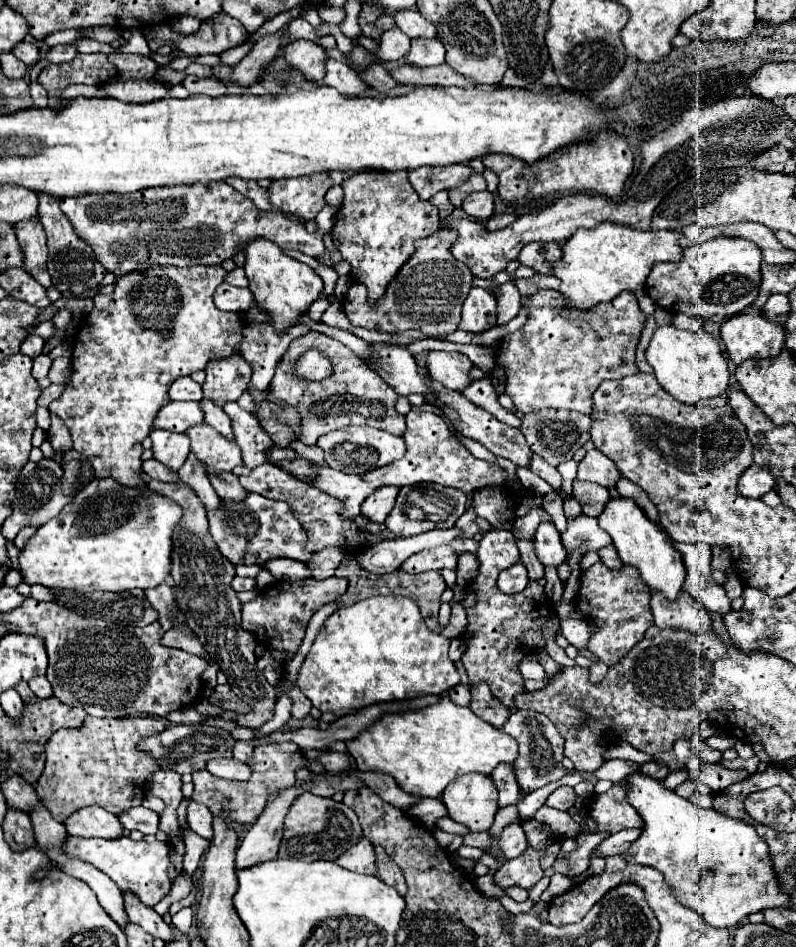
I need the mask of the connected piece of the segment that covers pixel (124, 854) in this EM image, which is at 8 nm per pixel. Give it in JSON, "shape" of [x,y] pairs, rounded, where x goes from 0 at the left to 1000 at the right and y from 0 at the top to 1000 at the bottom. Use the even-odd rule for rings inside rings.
{"shape":[[[87,883],[84,885],[84,902],[87,904],[97,904],[112,912],[117,912],[119,917],[124,917],[127,921],[132,921],[147,936],[152,942],[167,942],[170,946],[175,946],[175,950],[192,959],[197,952],[202,952],[212,940],[215,940],[215,927],[210,925],[215,908],[212,908],[212,891],[210,889],[170,889],[160,883],[147,885],[147,887],[129,887],[129,885],[94,885]]]}

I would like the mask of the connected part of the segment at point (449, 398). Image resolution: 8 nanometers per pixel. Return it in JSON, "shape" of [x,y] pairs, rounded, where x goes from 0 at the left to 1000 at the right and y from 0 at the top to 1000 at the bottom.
{"shape":[[[541,401],[541,405],[544,405],[546,414],[554,416],[554,427],[559,429],[559,437],[562,437],[562,444],[567,446],[569,454],[574,454],[577,458],[589,460],[589,463],[604,467],[612,475],[617,475],[617,477],[624,479],[624,482],[639,484],[639,486],[647,488],[649,492],[662,492],[662,490],[665,490],[667,475],[662,473],[662,467],[660,467],[660,463],[657,463],[657,458],[655,458],[652,452],[642,452],[642,450],[627,446],[622,439],[617,439],[617,437],[609,435],[607,431],[592,427],[592,424],[589,424],[587,420],[582,420],[577,414],[567,414],[567,412],[557,410],[557,405],[549,405],[549,403],[544,403],[544,401]]]}

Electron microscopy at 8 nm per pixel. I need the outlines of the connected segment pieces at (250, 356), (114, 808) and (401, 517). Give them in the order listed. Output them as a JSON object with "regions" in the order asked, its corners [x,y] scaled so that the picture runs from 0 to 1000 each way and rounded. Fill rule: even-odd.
{"regions":[[[[315,340],[308,348],[303,376],[315,384],[318,399],[313,408],[318,412],[335,412],[345,393],[345,384],[363,367],[366,359],[383,353],[386,344],[366,344],[361,351],[348,351],[340,340]]],[[[109,756],[107,762],[102,765],[102,769],[77,769],[77,771],[72,771],[72,773],[62,779],[62,784],[57,786],[57,811],[54,811],[54,817],[52,817],[49,824],[46,824],[46,830],[44,830],[46,841],[49,841],[52,847],[62,853],[64,862],[67,862],[69,866],[74,866],[74,868],[82,868],[92,857],[97,857],[99,853],[107,853],[107,851],[127,851],[127,853],[132,853],[134,857],[142,857],[144,862],[155,860],[160,853],[175,851],[175,849],[180,847],[180,843],[182,843],[182,832],[185,832],[185,826],[187,826],[190,817],[195,817],[195,815],[200,813],[200,807],[195,807],[195,803],[190,803],[182,794],[175,794],[175,792],[172,792],[172,790],[175,790],[175,781],[180,781],[180,779],[185,779],[185,777],[197,777],[200,773],[205,773],[205,769],[207,769],[207,765],[205,765],[200,758],[117,758],[117,756]]],[[[521,511],[521,513],[506,513],[501,515],[501,524],[496,530],[496,536],[484,549],[484,558],[489,558],[494,564],[516,566],[534,560],[546,558],[569,558],[574,547],[587,539],[587,524],[572,515],[559,515],[554,511]]]]}

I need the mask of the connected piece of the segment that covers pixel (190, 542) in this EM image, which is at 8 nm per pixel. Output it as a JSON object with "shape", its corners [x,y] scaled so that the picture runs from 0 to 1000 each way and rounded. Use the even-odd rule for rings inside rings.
{"shape":[[[190,506],[187,513],[195,515],[195,520],[212,524],[230,536],[230,549],[217,564],[220,579],[215,587],[217,591],[215,610],[220,619],[222,640],[230,646],[235,661],[247,669],[255,684],[275,701],[275,707],[283,710],[288,722],[293,724],[293,731],[300,731],[305,741],[315,746],[315,752],[303,754],[298,758],[298,765],[323,771],[328,765],[343,758],[348,743],[348,729],[333,718],[330,710],[323,705],[323,695],[320,695],[323,674],[315,667],[305,665],[303,661],[303,636],[290,619],[290,612],[295,608],[293,596],[278,587],[273,574],[268,572],[260,560],[260,541],[250,530],[250,526],[245,524],[245,520],[235,515],[235,511],[230,509],[207,511]]]}

